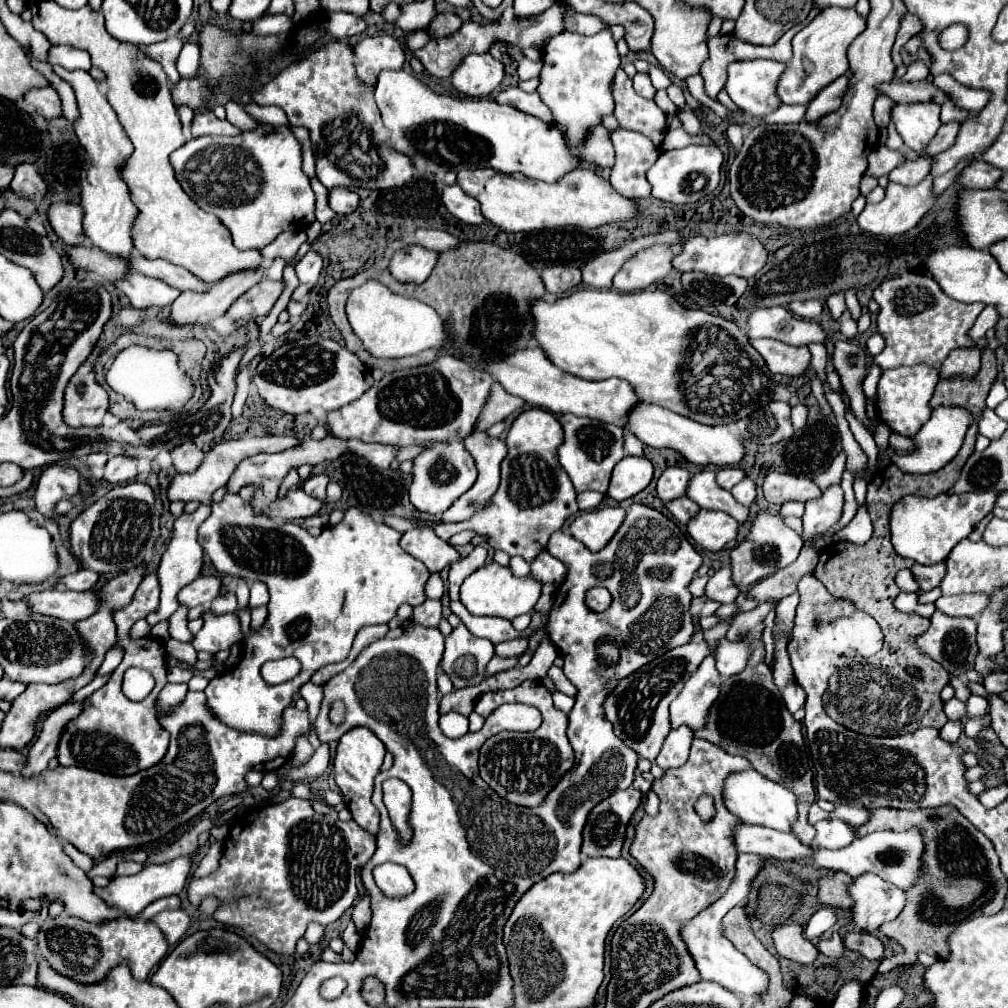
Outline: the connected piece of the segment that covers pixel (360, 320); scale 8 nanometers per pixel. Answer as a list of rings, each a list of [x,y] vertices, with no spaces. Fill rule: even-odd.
[[[366,281],[364,285],[356,287],[348,297],[346,313],[354,333],[374,357],[398,359],[416,355],[430,347],[442,349],[452,345],[452,337],[444,333],[444,323],[426,303],[396,295],[378,281]]]

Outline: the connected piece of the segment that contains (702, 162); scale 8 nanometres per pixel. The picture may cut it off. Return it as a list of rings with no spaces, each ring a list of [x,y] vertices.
[[[690,145],[684,149],[664,151],[658,161],[648,169],[648,181],[652,185],[652,197],[670,201],[670,203],[696,203],[708,193],[712,193],[720,183],[720,167],[722,167],[722,151],[716,145],[700,147]]]

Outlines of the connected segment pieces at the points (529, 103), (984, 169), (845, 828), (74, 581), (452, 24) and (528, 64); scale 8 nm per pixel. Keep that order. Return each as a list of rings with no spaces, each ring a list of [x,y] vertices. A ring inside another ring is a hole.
[[[508,87],[504,89],[498,97],[496,97],[496,103],[506,103],[506,105],[512,105],[528,115],[534,115],[546,123],[552,123],[552,115],[550,115],[550,109],[542,103],[542,99],[538,97],[538,93],[526,93],[518,87]]]
[[[976,159],[970,167],[966,167],[958,179],[966,189],[992,189],[1002,179],[1004,171],[984,163],[982,159]]]
[[[830,817],[816,823],[816,837],[812,839],[810,847],[818,849],[840,849],[854,841],[854,827],[842,819]]]
[[[80,569],[76,573],[62,577],[58,587],[60,589],[72,589],[72,591],[86,591],[86,589],[92,589],[98,583],[98,579],[100,579],[100,573],[90,571],[90,569]]]
[[[440,13],[435,16],[429,27],[429,35],[432,39],[448,37],[460,27],[460,17],[455,13]]]
[[[528,59],[518,61],[518,77],[520,79],[532,79],[538,75],[540,69],[542,69],[540,61],[528,61]]]

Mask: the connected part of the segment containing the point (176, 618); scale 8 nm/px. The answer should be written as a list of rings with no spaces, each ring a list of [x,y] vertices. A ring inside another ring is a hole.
[[[180,607],[180,609],[168,619],[168,631],[170,631],[170,637],[188,643],[188,641],[192,639],[192,633],[188,631],[186,623],[188,623],[188,609],[186,609],[186,607]]]

